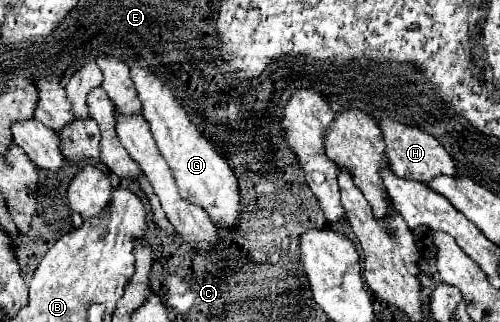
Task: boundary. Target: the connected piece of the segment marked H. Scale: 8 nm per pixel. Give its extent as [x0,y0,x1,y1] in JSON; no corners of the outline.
[379,120,457,184]

